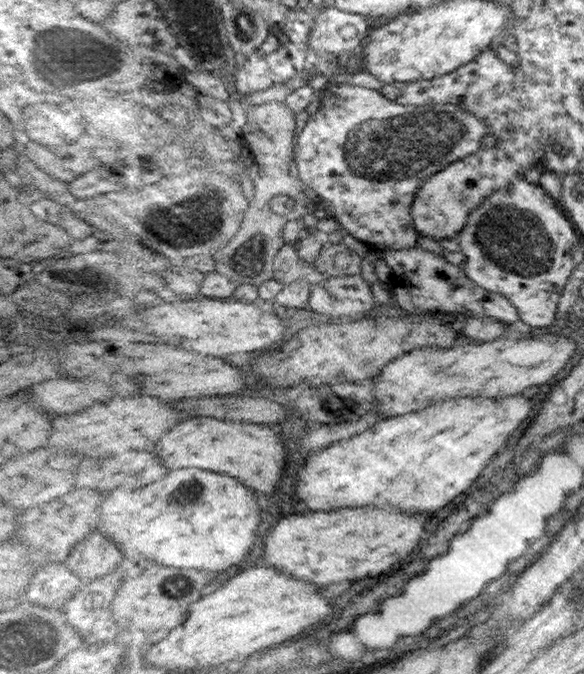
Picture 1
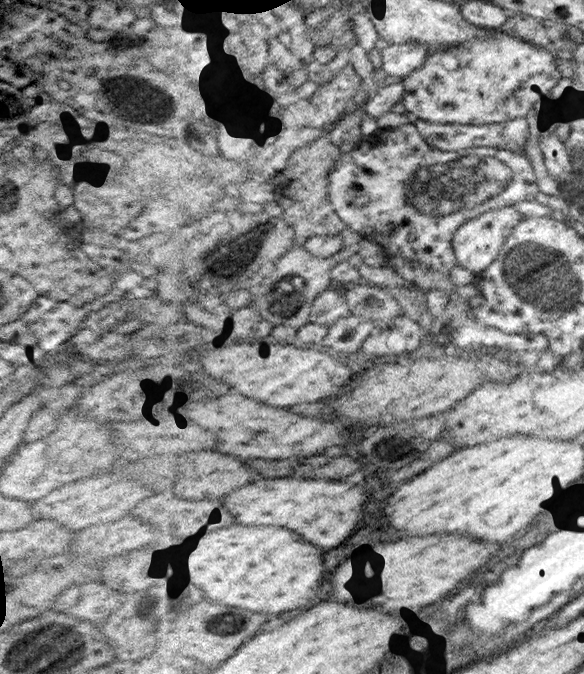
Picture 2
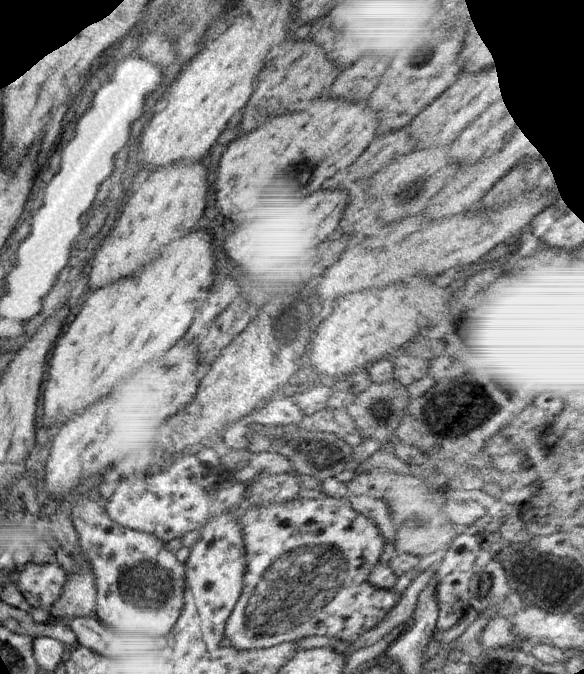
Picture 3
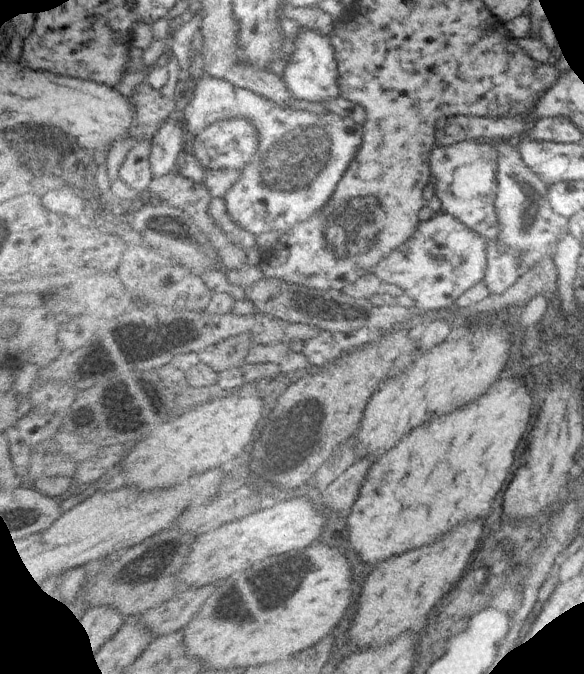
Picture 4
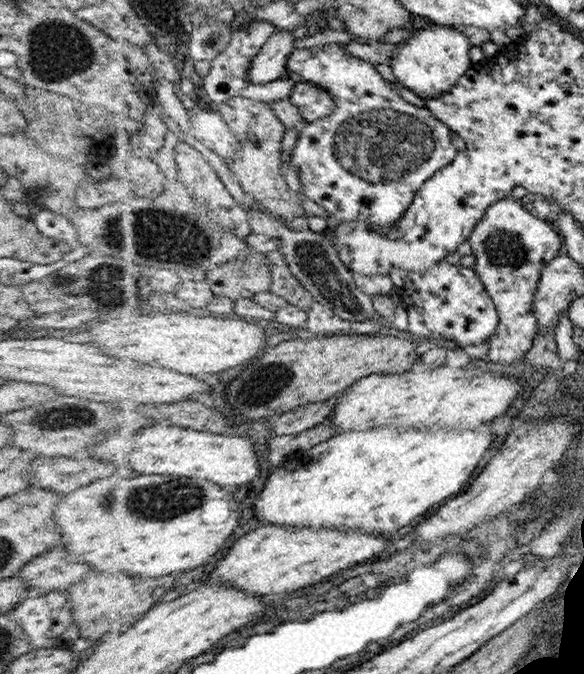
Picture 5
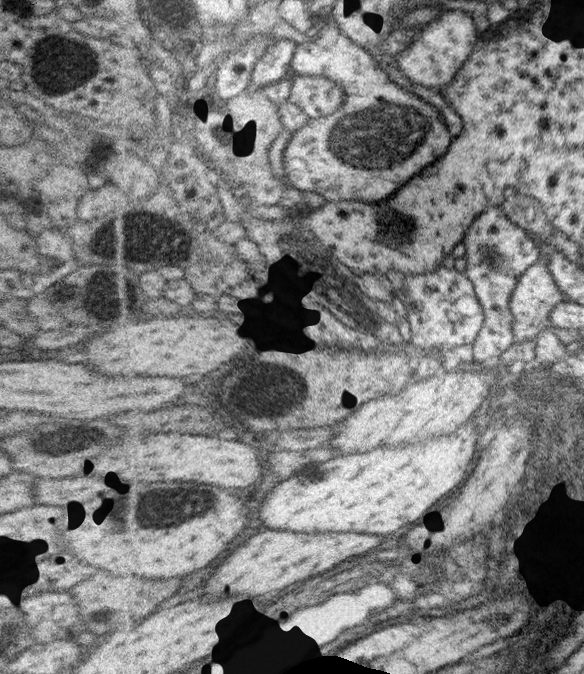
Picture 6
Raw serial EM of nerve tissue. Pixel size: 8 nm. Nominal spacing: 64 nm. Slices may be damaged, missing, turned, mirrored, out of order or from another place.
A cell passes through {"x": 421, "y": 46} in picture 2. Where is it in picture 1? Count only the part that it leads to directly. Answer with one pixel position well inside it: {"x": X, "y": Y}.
{"x": 336, "y": 31}

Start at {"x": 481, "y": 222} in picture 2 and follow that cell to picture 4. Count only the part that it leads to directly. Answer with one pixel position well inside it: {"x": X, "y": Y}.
{"x": 414, "y": 50}

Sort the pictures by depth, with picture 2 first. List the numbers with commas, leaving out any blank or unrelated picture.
2, 1, 3, 5, 6, 4

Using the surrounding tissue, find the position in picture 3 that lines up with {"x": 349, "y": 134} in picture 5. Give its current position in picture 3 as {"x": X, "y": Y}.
{"x": 332, "y": 573}

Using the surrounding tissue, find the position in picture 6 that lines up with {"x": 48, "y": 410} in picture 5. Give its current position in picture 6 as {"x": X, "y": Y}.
{"x": 57, "y": 434}

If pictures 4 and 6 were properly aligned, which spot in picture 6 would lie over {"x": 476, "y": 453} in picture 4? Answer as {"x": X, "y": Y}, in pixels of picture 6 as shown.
{"x": 401, "y": 494}

